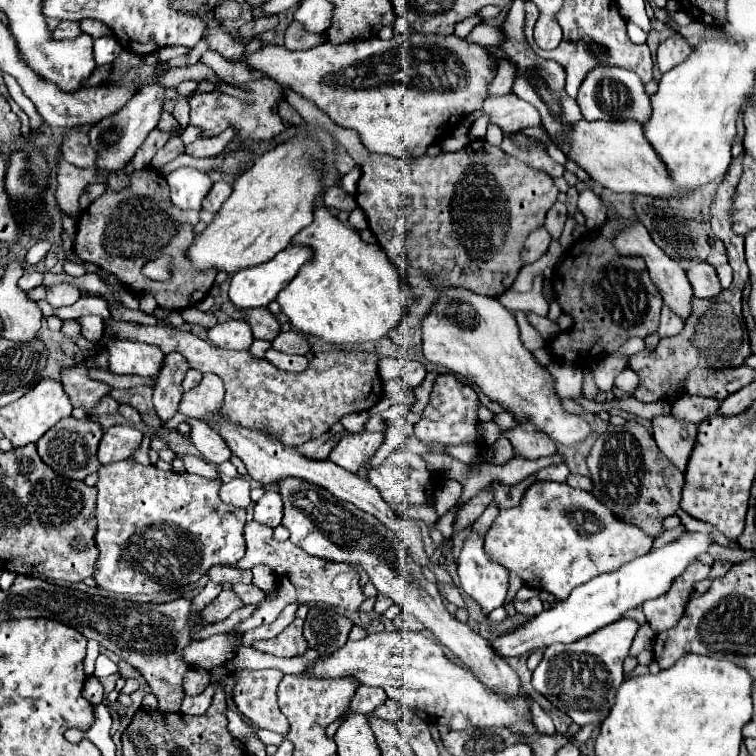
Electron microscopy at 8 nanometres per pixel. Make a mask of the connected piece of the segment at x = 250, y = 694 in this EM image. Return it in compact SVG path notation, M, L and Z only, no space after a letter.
M236 669L232 675L236 677L232 697L240 713L258 729L286 735L288 721L276 703L276 687L284 673L278 669Z

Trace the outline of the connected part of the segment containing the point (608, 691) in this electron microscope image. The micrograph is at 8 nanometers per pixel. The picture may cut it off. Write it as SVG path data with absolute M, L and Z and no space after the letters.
M630 617L618 619L606 629L598 629L574 645L550 645L544 659L532 673L532 687L542 693L556 709L566 713L578 725L590 725L608 715L614 705L616 691L624 681L622 663L628 657L630 643L638 631L638 623Z

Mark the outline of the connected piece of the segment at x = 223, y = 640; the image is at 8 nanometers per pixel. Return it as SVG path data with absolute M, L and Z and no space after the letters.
M226 633L212 635L204 641L194 641L184 651L184 661L190 663L192 667L202 667L202 669L210 671L212 667L226 663L226 657L234 651L232 641L234 639Z

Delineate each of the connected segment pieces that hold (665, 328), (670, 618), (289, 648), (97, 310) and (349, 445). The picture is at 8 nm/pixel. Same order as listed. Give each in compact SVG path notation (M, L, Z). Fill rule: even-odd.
M666 305L662 307L662 317L660 317L660 327L658 327L658 335L662 337L674 337L682 331L684 321L678 321L678 317L674 317L674 313L670 313L666 309Z
M694 561L694 565L690 565L690 569L686 569L686 573L678 577L678 581L674 581L674 585L670 587L670 593L664 593L654 601L644 601L642 609L654 633L662 633L678 623L694 583L700 579L706 579L708 573L710 573L710 565Z
M294 619L288 627L288 635L278 635L268 641L256 641L254 649L276 655L276 657L296 657L306 651L306 641L302 637L302 621Z
M80 297L74 305L57 308L54 311L55 315L58 315L60 319L80 319L84 315L98 315L106 323L112 319L106 303L102 299L94 299L94 297Z
M354 433L340 439L340 443L330 453L330 461L340 465L350 473L358 473L368 465L378 447L384 443L382 433Z

